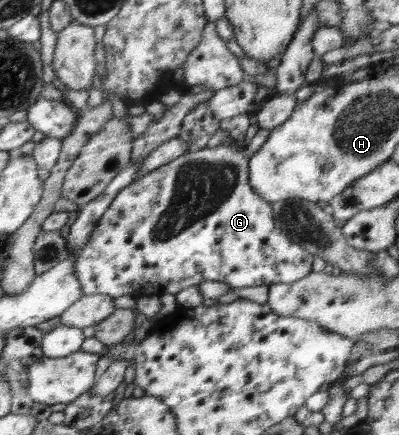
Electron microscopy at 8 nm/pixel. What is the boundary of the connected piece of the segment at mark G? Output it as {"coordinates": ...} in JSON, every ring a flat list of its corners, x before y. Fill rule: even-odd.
{"coordinates":[[225,145,211,148,203,148,191,153,183,153,177,159,173,159,157,167,155,171,147,173,138,181,133,181,125,187,111,202,111,205,101,220,97,221,97,227,93,229,85,247,77,255,76,275,81,281,83,295,109,294,113,297,123,297,123,295,133,295,136,298,141,296,159,296,163,293,179,293,183,289,191,288,192,285,200,285,204,281,225,282,231,288,245,288,249,286,259,286,276,283,293,283,304,279,312,271,313,256,297,242,293,242,287,235,284,235,278,228,277,221,273,221,271,205,269,201,260,197,247,181,247,159,245,159,244,149,233,149,232,146]]}

